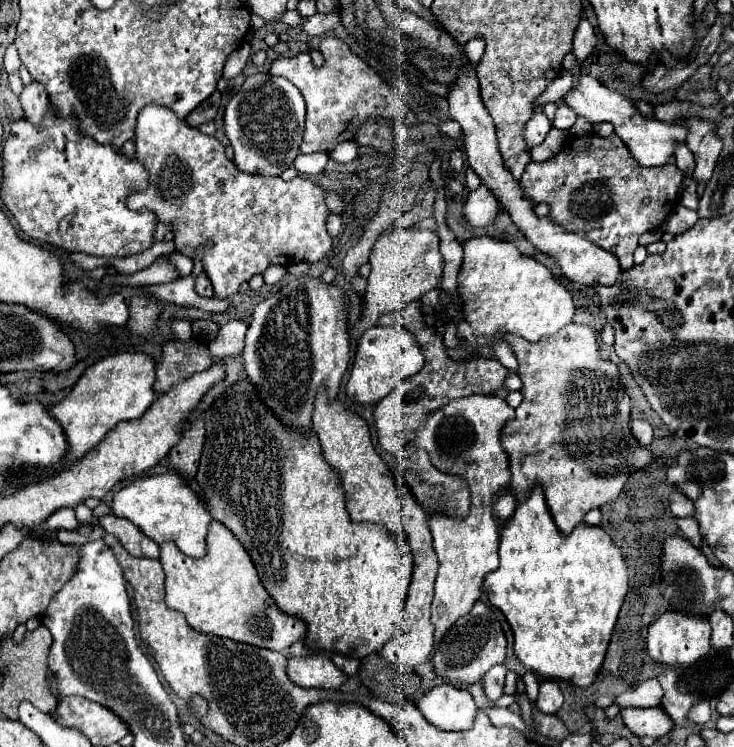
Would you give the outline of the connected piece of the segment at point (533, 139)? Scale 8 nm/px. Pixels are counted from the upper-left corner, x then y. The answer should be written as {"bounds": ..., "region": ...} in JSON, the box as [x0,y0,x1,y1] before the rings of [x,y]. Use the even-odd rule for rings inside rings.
{"bounds":[523,111,551,147],"region":[[[537,111],[537,113],[527,121],[527,125],[525,125],[525,129],[523,129],[525,143],[527,143],[529,147],[535,147],[535,145],[543,143],[545,135],[549,133],[549,129],[551,129],[551,121],[545,117],[543,111]]]}

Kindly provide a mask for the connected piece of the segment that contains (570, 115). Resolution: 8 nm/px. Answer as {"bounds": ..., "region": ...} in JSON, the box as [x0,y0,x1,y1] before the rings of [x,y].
{"bounds":[553,105,577,129],"region":[[[559,105],[557,113],[555,113],[555,119],[553,119],[553,127],[557,127],[557,129],[571,129],[575,119],[577,119],[577,115],[575,115],[575,111],[571,107]]]}

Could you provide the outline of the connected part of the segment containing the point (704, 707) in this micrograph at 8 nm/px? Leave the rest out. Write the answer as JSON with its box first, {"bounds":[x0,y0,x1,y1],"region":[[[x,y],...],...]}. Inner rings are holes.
{"bounds":[687,699,711,724],"region":[[[704,699],[700,701],[695,707],[691,709],[689,715],[687,716],[690,722],[703,724],[710,720],[711,710],[709,699]]]}

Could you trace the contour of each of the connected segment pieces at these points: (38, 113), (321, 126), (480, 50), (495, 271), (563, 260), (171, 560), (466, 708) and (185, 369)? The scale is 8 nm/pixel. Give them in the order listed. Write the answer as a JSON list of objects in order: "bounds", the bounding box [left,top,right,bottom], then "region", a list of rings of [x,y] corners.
[{"bounds":[19,81,49,123],"region":[[[31,81],[29,85],[23,85],[19,99],[21,99],[23,111],[29,117],[29,121],[39,123],[39,119],[43,119],[43,113],[49,107],[49,95],[45,87],[39,81]]]},{"bounds":[271,37,410,153],"region":[[[323,37],[319,45],[325,65],[313,67],[311,57],[307,53],[299,53],[297,57],[283,57],[271,63],[271,75],[279,75],[289,79],[305,97],[307,103],[307,123],[301,143],[301,153],[331,153],[337,143],[353,139],[357,127],[371,117],[387,117],[391,121],[403,119],[410,110],[405,99],[399,97],[397,89],[389,87],[383,77],[379,77],[359,55],[355,55],[349,45],[335,37]]]},{"bounds":[463,37,485,63],"region":[[[475,37],[475,39],[471,39],[471,41],[465,43],[463,51],[465,51],[465,55],[471,59],[471,63],[477,63],[477,61],[481,59],[481,55],[485,53],[485,43],[483,43],[483,39]]]},{"bounds":[457,237,575,347],"region":[[[473,237],[463,243],[463,263],[459,271],[459,295],[463,299],[463,321],[457,321],[459,335],[465,337],[473,347],[487,345],[487,339],[497,341],[497,333],[513,333],[531,343],[555,335],[559,329],[569,325],[575,315],[573,293],[565,289],[551,271],[537,259],[523,255],[513,241],[503,241],[497,237]]]},{"bounds":[447,71,623,287],"region":[[[463,71],[463,75],[459,75],[459,81],[451,87],[451,91],[447,95],[447,103],[449,103],[449,117],[461,125],[465,153],[467,153],[467,161],[469,161],[471,169],[481,177],[483,183],[487,183],[487,187],[503,203],[503,207],[509,211],[513,223],[525,233],[525,237],[537,249],[555,257],[563,275],[569,277],[571,281],[587,285],[587,287],[593,287],[595,283],[599,283],[599,285],[617,283],[623,275],[623,269],[619,267],[619,261],[615,259],[615,255],[611,255],[609,251],[603,251],[601,247],[597,247],[595,243],[591,243],[583,237],[565,233],[549,217],[537,217],[533,213],[535,205],[523,197],[523,193],[519,191],[521,189],[519,183],[515,183],[515,179],[507,173],[507,169],[503,165],[503,159],[501,159],[499,149],[497,149],[495,125],[493,125],[493,119],[491,119],[487,107],[483,107],[483,101],[479,95],[479,81],[477,81],[475,71]]]},{"bounds":[159,521,307,651],"region":[[[211,521],[211,527],[207,531],[207,553],[203,557],[199,557],[199,559],[187,557],[175,543],[167,541],[161,545],[159,561],[165,571],[165,603],[167,603],[167,607],[183,613],[187,617],[187,623],[193,629],[197,629],[201,633],[211,633],[211,635],[227,637],[233,641],[241,641],[247,645],[265,647],[271,651],[285,651],[297,639],[301,639],[305,635],[307,623],[297,615],[293,617],[293,615],[283,613],[277,607],[277,603],[273,603],[275,599],[261,585],[261,579],[257,575],[257,569],[255,569],[251,557],[247,555],[243,545],[237,541],[237,537],[223,523]]]},{"bounds":[415,685,477,731],"region":[[[437,685],[415,701],[423,717],[443,731],[465,731],[473,725],[477,705],[467,689]]]},{"bounds":[155,341,213,395],"region":[[[167,341],[163,345],[163,361],[157,365],[157,381],[155,391],[161,395],[167,387],[191,377],[195,371],[203,371],[213,363],[213,357],[207,355],[205,347],[197,341],[193,343],[179,343]]]}]

